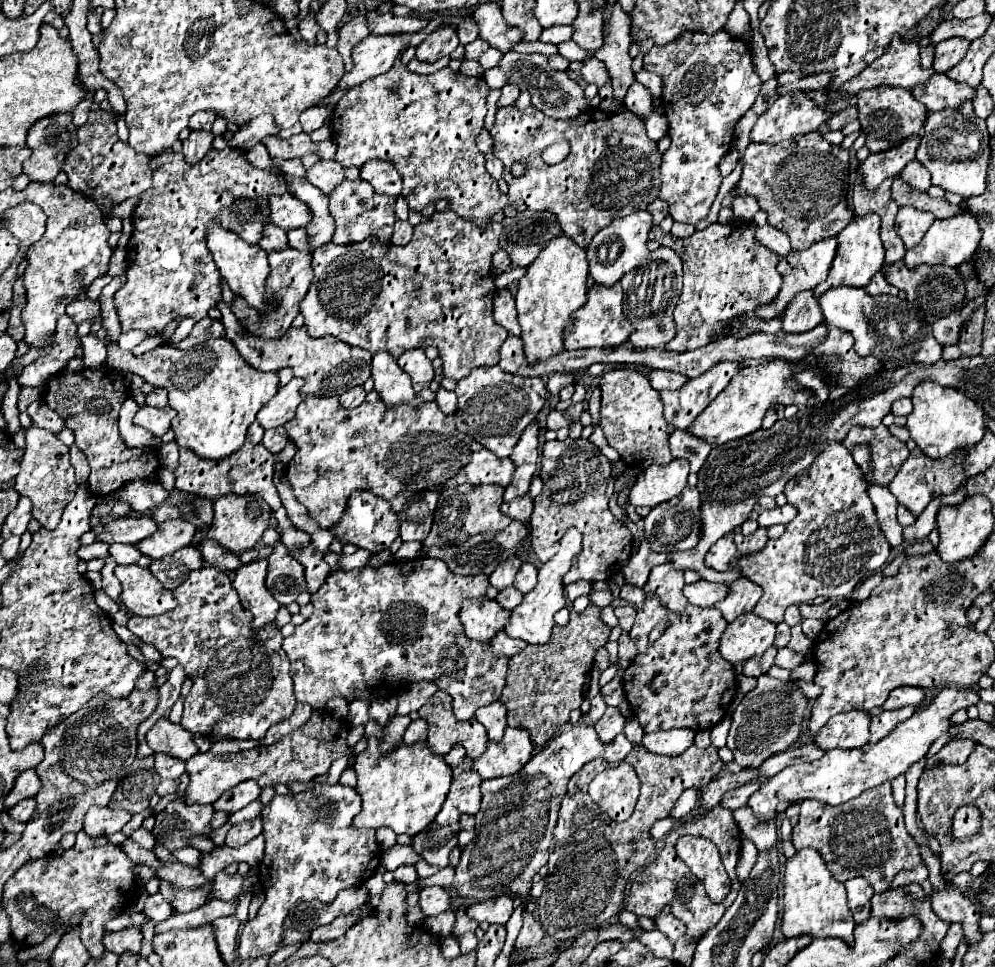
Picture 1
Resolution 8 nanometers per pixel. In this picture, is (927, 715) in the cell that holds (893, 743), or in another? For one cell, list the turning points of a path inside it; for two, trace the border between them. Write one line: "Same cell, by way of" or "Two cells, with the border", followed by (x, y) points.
Same cell, by way of (923, 735)

